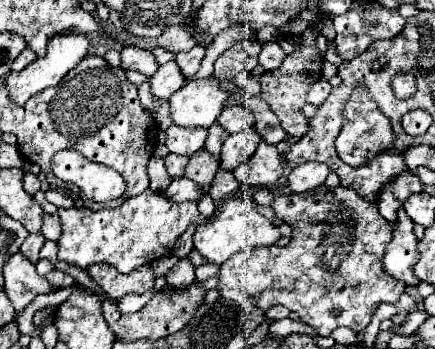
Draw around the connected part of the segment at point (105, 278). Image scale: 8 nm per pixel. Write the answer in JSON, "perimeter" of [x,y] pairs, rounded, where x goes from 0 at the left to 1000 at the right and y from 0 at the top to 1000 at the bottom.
{"perimeter":[[[209,756],[200,762],[200,785],[260,860],[274,860],[287,842],[329,842],[338,831],[352,831],[352,808],[356,808],[347,762],[320,762],[297,785],[278,785],[251,756]]]}

